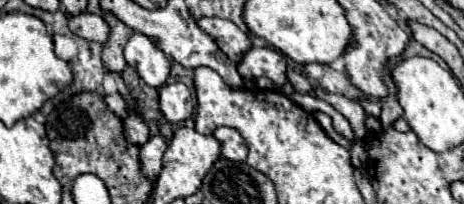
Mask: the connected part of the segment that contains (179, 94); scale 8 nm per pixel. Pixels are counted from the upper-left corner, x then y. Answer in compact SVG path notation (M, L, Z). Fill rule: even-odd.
M171 83L159 89L159 103L169 123L181 123L193 115L191 91L183 83Z

